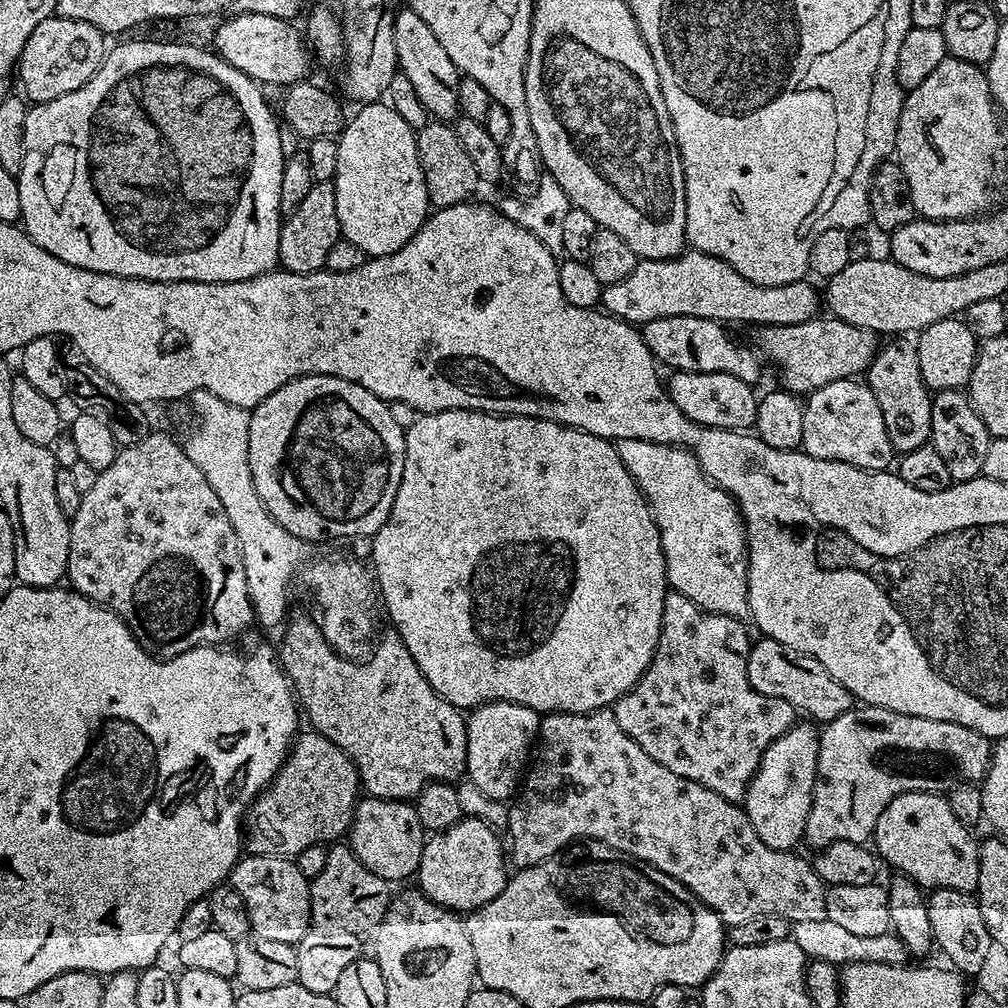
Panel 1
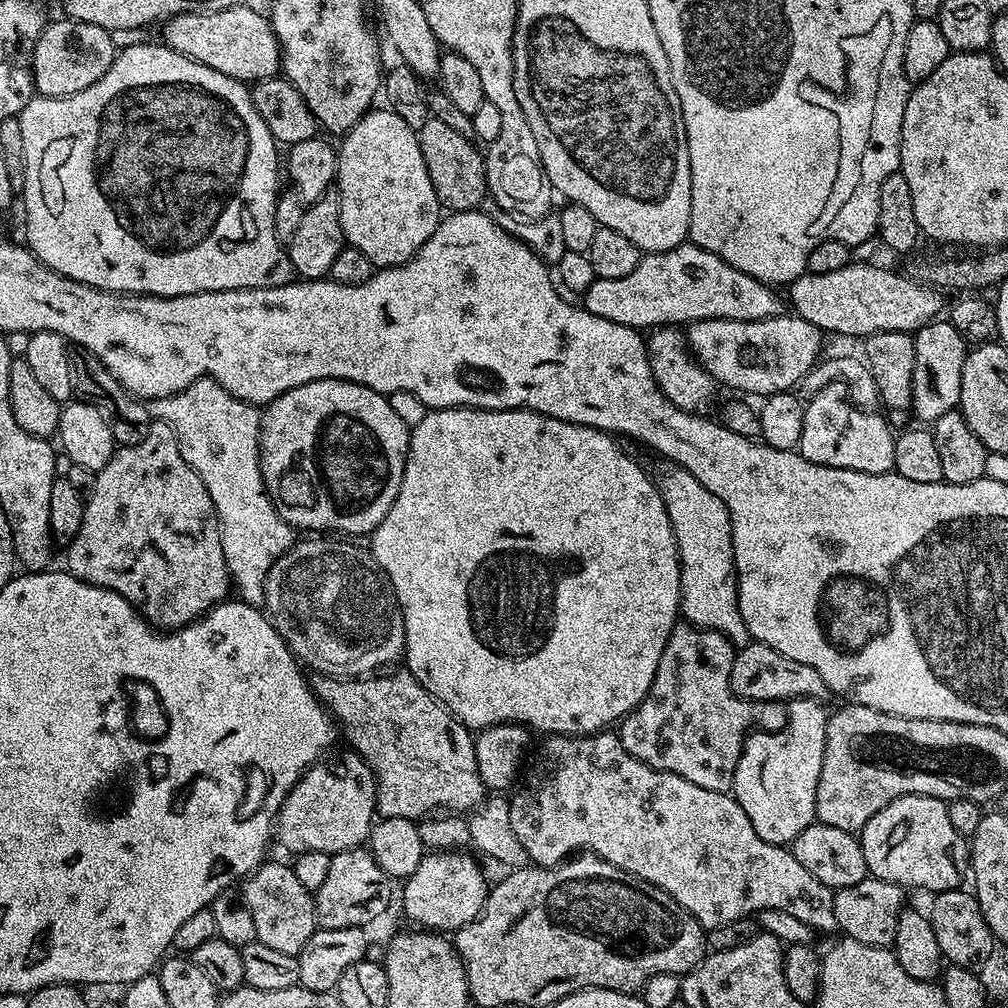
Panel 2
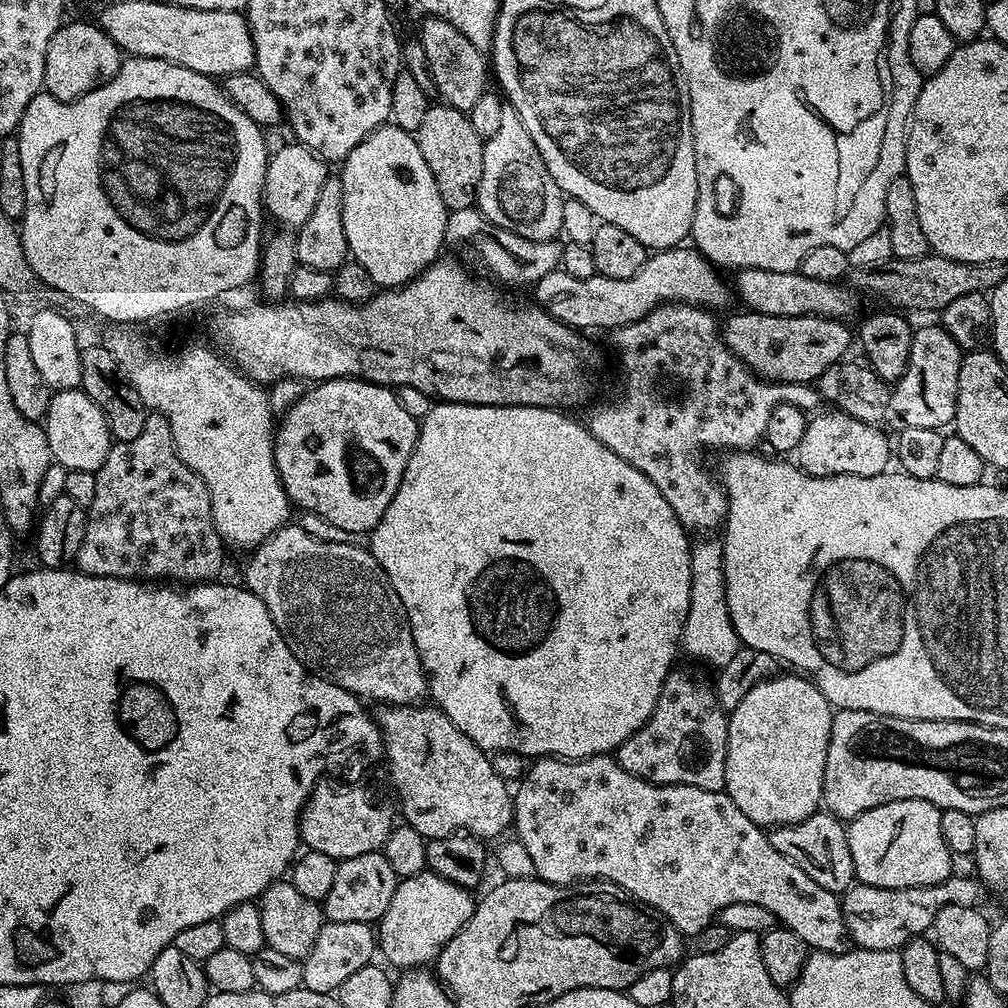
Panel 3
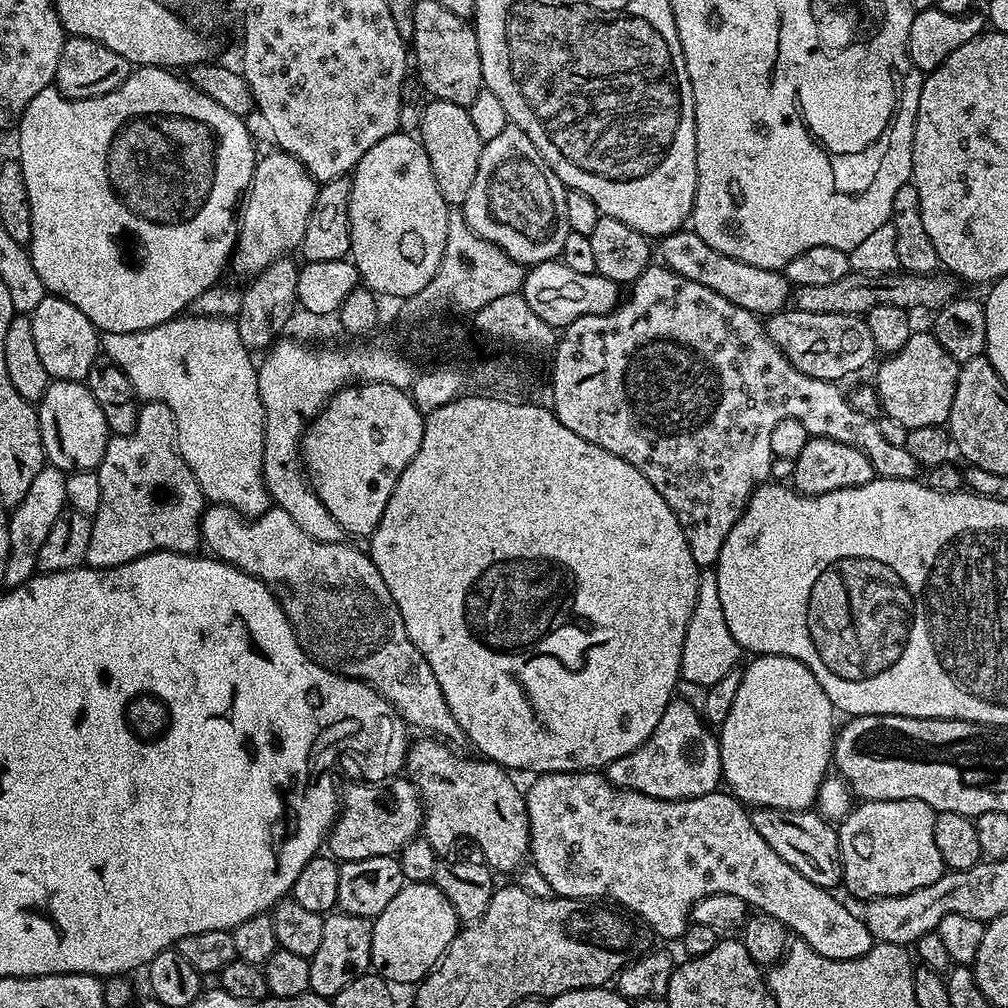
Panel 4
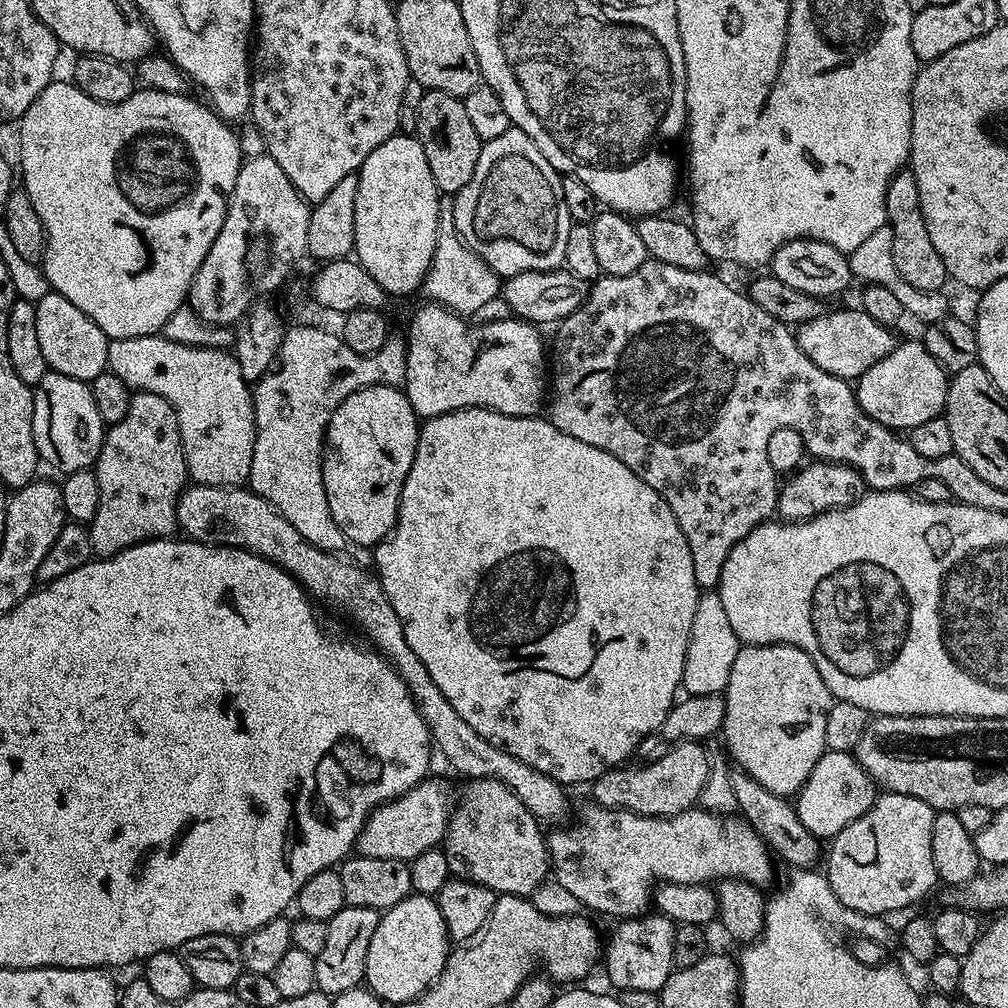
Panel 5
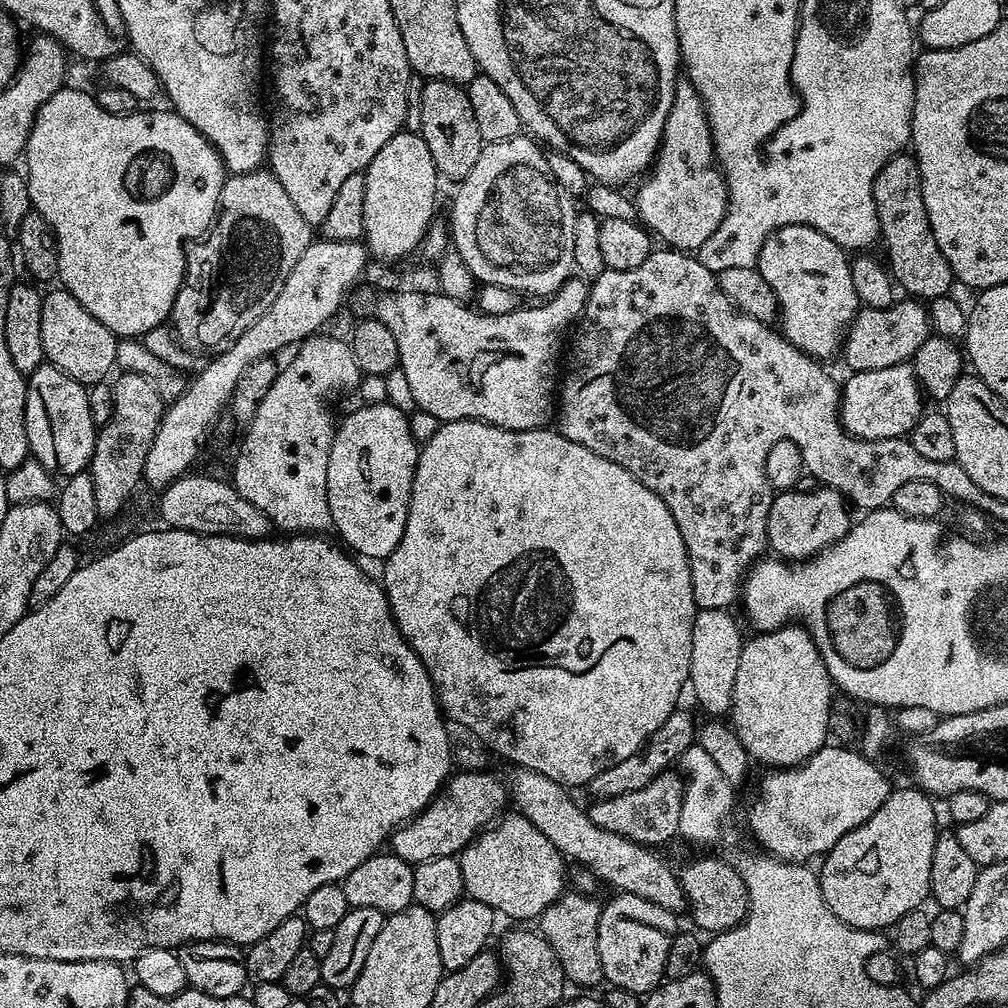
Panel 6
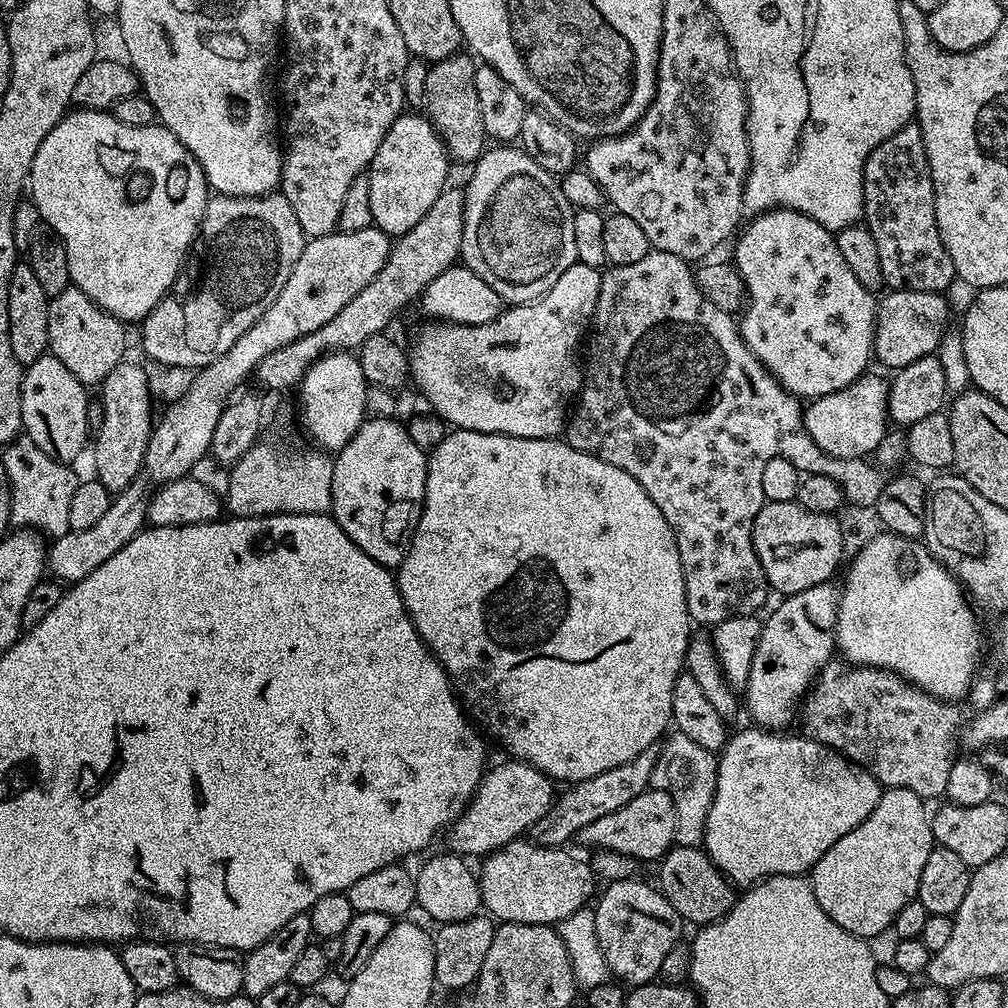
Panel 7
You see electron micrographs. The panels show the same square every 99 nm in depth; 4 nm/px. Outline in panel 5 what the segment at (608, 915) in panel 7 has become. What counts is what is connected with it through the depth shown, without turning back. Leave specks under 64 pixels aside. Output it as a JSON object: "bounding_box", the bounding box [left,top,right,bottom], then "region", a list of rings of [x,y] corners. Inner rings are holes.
{"bounding_box":[602,914,676,992],"region":[[[645,914],[643,916],[633,916],[619,921],[620,924],[612,932],[612,937],[607,937],[606,947],[602,952],[602,968],[608,971],[608,980],[616,987],[616,990],[625,992],[626,990],[650,990],[659,992],[660,988],[670,978],[674,971],[672,959],[674,958],[674,934],[676,925],[667,916],[659,914]]]}

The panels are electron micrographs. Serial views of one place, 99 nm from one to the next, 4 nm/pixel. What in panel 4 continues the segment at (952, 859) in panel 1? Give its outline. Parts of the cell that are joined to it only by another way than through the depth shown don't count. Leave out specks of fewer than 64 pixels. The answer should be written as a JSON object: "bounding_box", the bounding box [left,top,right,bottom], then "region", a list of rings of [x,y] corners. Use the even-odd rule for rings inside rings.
{"bounding_box":[838,800,946,902],"region":[[[865,800],[857,803],[838,824],[843,887],[848,887],[849,894],[857,896],[860,902],[867,902],[883,896],[910,894],[922,890],[922,886],[930,886],[930,882],[938,882],[946,869],[934,842],[935,821],[936,813],[921,800]]]}

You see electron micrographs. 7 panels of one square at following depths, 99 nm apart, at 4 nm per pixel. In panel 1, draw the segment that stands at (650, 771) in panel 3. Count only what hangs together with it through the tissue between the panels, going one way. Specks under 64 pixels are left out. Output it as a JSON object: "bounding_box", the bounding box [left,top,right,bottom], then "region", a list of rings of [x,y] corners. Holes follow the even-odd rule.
{"bounding_box":[614,591,798,804],"region":[[[668,591],[662,610],[662,630],[654,658],[640,675],[640,680],[622,698],[618,698],[614,711],[618,726],[666,770],[674,770],[682,778],[690,778],[706,790],[714,790],[732,804],[740,804],[748,793],[748,783],[754,778],[762,762],[762,754],[779,736],[786,734],[797,723],[798,713],[790,702],[758,694],[750,686],[746,674],[748,655],[753,641],[748,640],[743,619],[723,616],[702,610],[690,598]]]}

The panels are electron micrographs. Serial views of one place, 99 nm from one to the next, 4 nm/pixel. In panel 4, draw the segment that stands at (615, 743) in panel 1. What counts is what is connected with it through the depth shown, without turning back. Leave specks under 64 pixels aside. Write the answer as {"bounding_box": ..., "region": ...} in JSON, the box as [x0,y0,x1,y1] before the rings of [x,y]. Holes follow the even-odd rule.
{"bounding_box":[524,770,874,960],"region":[[[596,770],[546,772],[537,775],[533,780],[536,781],[529,788],[526,788],[526,795],[524,796],[526,810],[528,811],[528,825],[530,826],[530,860],[542,872],[555,895],[565,896],[571,900],[595,901],[597,898],[603,898],[605,901],[627,910],[633,917],[639,918],[641,921],[644,919],[662,939],[679,941],[683,937],[684,931],[688,929],[692,908],[697,902],[710,894],[735,894],[736,897],[742,898],[742,902],[748,904],[749,909],[765,916],[778,918],[778,922],[782,922],[793,937],[806,941],[822,958],[853,960],[854,958],[862,958],[872,949],[874,941],[863,919],[857,913],[855,916],[838,897],[832,896],[836,894],[814,882],[810,882],[810,878],[798,874],[798,870],[794,870],[794,866],[790,866],[790,862],[778,858],[778,854],[774,854],[774,850],[770,850],[770,846],[762,839],[762,834],[758,834],[758,830],[754,830],[754,822],[749,809],[727,791],[717,790],[689,800],[659,800],[658,798],[650,798],[646,794],[638,794],[634,790],[622,790],[611,784],[607,775]]]}

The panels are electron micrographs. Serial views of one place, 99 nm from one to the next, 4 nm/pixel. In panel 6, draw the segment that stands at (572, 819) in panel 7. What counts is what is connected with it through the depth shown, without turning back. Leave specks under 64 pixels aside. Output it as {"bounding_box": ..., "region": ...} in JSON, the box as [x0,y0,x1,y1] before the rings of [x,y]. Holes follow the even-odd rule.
{"bounding_box":[586,706,698,800],"region":[[[684,706],[677,707],[639,751],[629,758],[624,758],[622,762],[615,763],[609,770],[602,770],[602,774],[598,774],[586,785],[589,797],[605,800],[618,794],[630,794],[630,790],[642,790],[642,786],[650,786],[656,776],[669,771],[679,761],[680,755],[696,743],[697,727],[698,720],[695,720]]]}

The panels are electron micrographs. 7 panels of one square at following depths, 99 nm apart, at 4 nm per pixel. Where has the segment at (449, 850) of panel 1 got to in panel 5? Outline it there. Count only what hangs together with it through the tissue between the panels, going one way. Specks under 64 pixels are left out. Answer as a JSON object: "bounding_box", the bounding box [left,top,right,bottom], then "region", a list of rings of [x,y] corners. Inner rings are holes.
{"bounding_box":[364,894,449,1005],"region":[[[419,894],[407,896],[381,915],[378,930],[374,930],[374,938],[370,938],[364,980],[372,993],[389,1005],[407,1005],[408,1001],[422,995],[440,975],[449,951],[448,928],[435,899]]]}

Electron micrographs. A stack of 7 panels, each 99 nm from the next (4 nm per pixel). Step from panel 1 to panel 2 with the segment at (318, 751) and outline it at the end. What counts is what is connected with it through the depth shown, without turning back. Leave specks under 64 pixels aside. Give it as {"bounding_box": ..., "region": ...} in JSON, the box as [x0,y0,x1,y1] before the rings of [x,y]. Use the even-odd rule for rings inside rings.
{"bounding_box":[274,762,378,854],"region":[[[317,762],[301,774],[300,781],[288,791],[276,815],[274,832],[289,854],[306,850],[322,850],[331,854],[358,848],[372,833],[378,816],[375,776],[366,766],[361,767],[359,776],[344,764],[331,768],[324,763]]]}

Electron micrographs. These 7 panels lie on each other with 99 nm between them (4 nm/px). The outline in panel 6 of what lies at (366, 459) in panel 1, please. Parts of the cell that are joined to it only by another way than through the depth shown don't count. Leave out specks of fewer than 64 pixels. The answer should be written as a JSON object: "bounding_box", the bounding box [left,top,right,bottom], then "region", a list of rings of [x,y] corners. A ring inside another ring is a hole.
{"bounding_box":[326,402,418,562],"region":[[[390,402],[383,403],[356,408],[336,424],[330,466],[326,466],[333,529],[340,531],[339,539],[357,557],[369,556],[377,562],[396,549],[406,530],[418,455],[418,440],[416,444],[412,437],[409,417]]]}

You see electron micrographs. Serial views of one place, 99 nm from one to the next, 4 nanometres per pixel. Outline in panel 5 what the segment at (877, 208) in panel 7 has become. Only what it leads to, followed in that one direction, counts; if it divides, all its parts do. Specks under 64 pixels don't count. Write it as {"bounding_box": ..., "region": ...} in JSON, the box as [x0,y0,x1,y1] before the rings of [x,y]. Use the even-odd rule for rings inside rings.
{"bounding_box":[886,170,950,292],"region":[[[901,170],[896,173],[895,176],[892,177],[888,182],[888,193],[886,194],[886,214],[888,215],[886,223],[890,226],[890,230],[894,230],[894,262],[898,265],[898,271],[901,272],[902,278],[906,278],[906,282],[910,282],[910,286],[918,286],[918,290],[926,290],[927,292],[938,292],[941,291],[945,286],[944,283],[949,283],[950,277],[948,275],[948,271],[946,270],[946,266],[942,262],[942,257],[938,255],[938,250],[934,250],[934,242],[930,242],[930,234],[926,231],[926,218],[922,218],[922,202],[918,198],[918,182],[914,182],[914,174],[910,170]]]}

